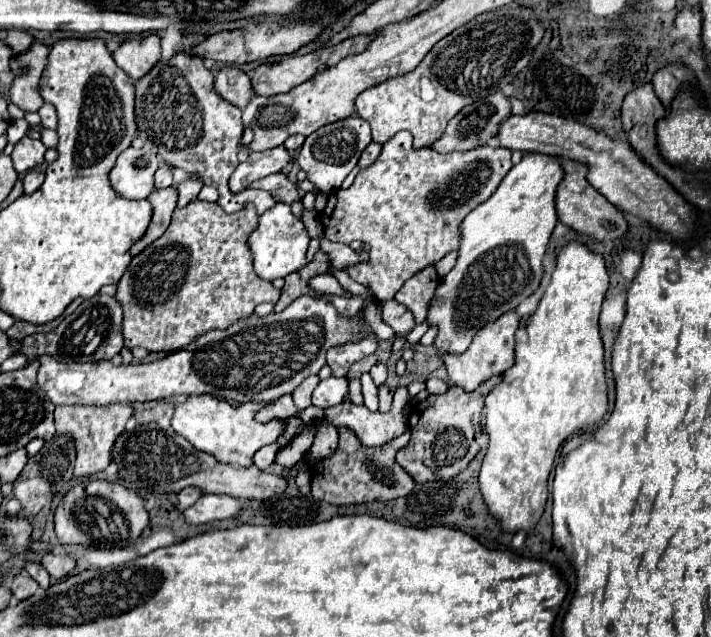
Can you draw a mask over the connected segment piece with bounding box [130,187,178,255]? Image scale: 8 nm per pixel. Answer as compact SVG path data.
M166 187L166 189L160 189L160 191L152 191L148 195L148 203L152 205L152 221L144 233L144 237L136 243L132 243L132 249L130 249L130 255L136 255L140 253L144 247L148 247L152 241L156 241L170 225L170 215L176 207L176 187Z

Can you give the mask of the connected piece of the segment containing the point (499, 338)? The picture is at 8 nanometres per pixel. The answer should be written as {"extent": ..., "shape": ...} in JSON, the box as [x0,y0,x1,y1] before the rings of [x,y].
{"extent":[440,311,520,391],"shape":[[[516,311],[504,313],[504,317],[498,317],[496,321],[484,325],[484,329],[480,329],[480,333],[476,333],[472,345],[464,353],[440,355],[448,369],[448,377],[450,377],[452,385],[462,387],[464,391],[472,391],[472,389],[480,387],[480,383],[488,381],[488,377],[502,375],[506,369],[510,369],[514,363],[514,333],[518,331],[518,327],[520,327],[518,313]]]}

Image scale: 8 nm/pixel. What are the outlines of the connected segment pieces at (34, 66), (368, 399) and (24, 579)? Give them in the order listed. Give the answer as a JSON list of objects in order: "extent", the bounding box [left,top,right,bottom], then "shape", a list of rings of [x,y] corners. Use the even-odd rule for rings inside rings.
[{"extent":[10,41,48,111],"shape":[[[34,41],[26,53],[14,55],[10,61],[10,71],[14,73],[14,83],[10,87],[10,101],[22,111],[38,111],[44,99],[38,93],[38,81],[46,67],[48,47]]]},{"extent":[362,373,378,411],"shape":[[[368,373],[362,375],[362,393],[364,393],[364,405],[370,411],[378,411],[378,387],[374,385],[372,377]]]},{"extent":[12,573,38,601],"shape":[[[18,573],[12,581],[12,595],[18,601],[32,597],[36,593],[36,589],[38,589],[38,583],[32,577],[28,577],[28,573]]]}]

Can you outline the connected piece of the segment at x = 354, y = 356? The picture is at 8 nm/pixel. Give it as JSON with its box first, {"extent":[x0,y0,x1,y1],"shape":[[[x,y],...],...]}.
{"extent":[328,337,376,377],"shape":[[[366,337],[360,343],[346,343],[332,347],[328,351],[328,365],[334,377],[344,377],[352,363],[360,361],[366,355],[372,355],[376,349],[376,337]]]}

